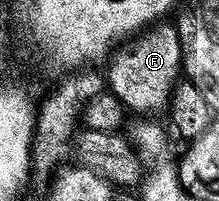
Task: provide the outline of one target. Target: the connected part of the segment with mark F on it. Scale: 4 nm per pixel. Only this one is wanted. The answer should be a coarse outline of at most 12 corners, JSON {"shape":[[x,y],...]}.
{"shape":[[180,31],[142,32],[112,57],[107,84],[145,118],[172,105]]}

